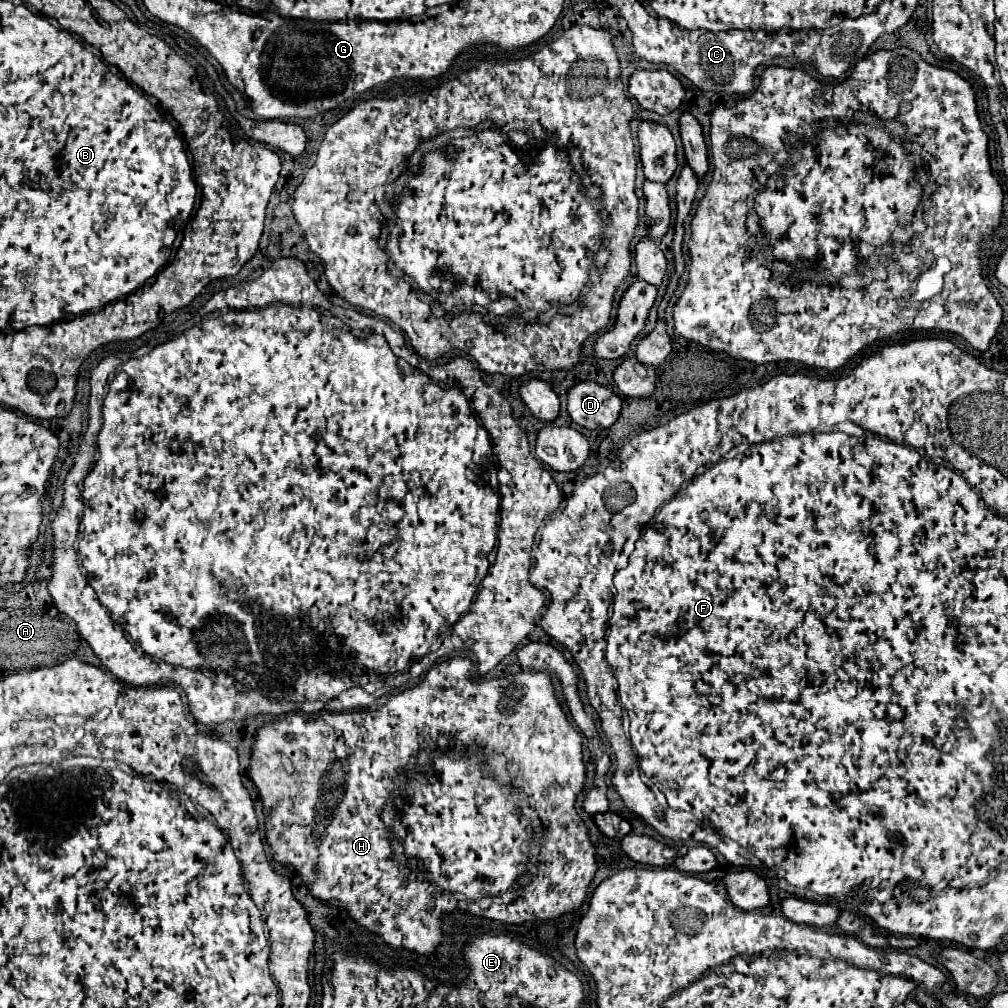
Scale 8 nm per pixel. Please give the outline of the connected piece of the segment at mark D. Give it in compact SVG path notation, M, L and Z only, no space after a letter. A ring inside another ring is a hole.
M585 380L569 388L567 410L571 420L583 428L609 428L619 418L621 398L615 396L609 388Z

